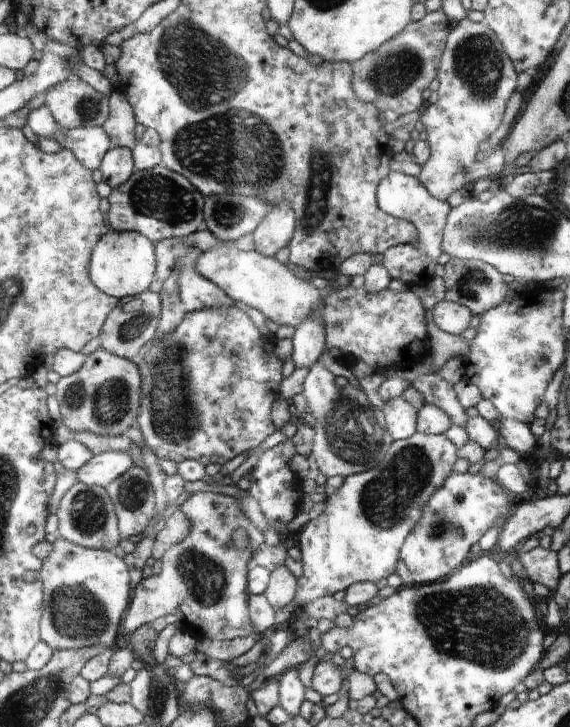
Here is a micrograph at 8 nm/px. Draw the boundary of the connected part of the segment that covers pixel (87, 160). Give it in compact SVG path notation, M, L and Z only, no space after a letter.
M59 126L53 139L63 149L74 152L75 158L90 171L102 165L103 158L113 147L110 136L98 126L78 129L64 129Z

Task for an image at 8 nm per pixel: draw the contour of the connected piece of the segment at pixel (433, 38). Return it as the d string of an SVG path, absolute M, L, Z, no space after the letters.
M444 10L428 12L422 20L413 21L400 35L393 37L390 41L380 46L376 51L369 53L356 62L356 93L363 102L372 102L373 106L378 106L381 112L392 110L398 115L412 114L412 112L423 112L429 106L428 101L424 101L424 90L433 90L438 84L437 74L443 51L447 49L448 38L454 28L454 22L444 14Z

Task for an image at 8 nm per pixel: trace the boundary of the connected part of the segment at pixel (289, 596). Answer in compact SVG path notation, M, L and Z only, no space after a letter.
M285 565L278 566L278 569L269 574L269 584L263 596L275 612L283 611L295 598L298 583Z

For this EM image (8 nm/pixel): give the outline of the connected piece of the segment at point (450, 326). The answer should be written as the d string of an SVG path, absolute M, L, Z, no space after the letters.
M442 300L432 310L436 327L452 335L462 335L470 327L473 313L456 302Z

